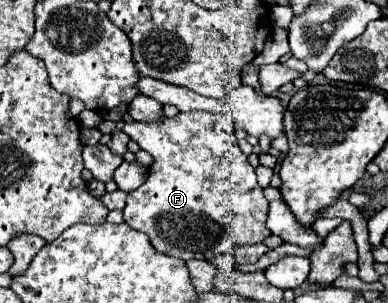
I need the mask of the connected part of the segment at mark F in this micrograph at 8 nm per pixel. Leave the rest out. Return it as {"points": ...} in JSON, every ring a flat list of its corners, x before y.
{"points":[[203,111,179,113,171,119,159,123,125,123,103,120,97,129,105,134,116,130,125,131,141,149,153,155,153,165,149,167,147,181,129,193,125,213,125,223,137,231,149,235,153,247,165,255,179,259,205,259,211,261,217,255,229,253,235,247,249,243,263,243,271,231,267,229,269,201,263,195,263,189,257,185,255,169,249,165,247,155,239,149,235,139,235,123,227,115,209,115]]}

